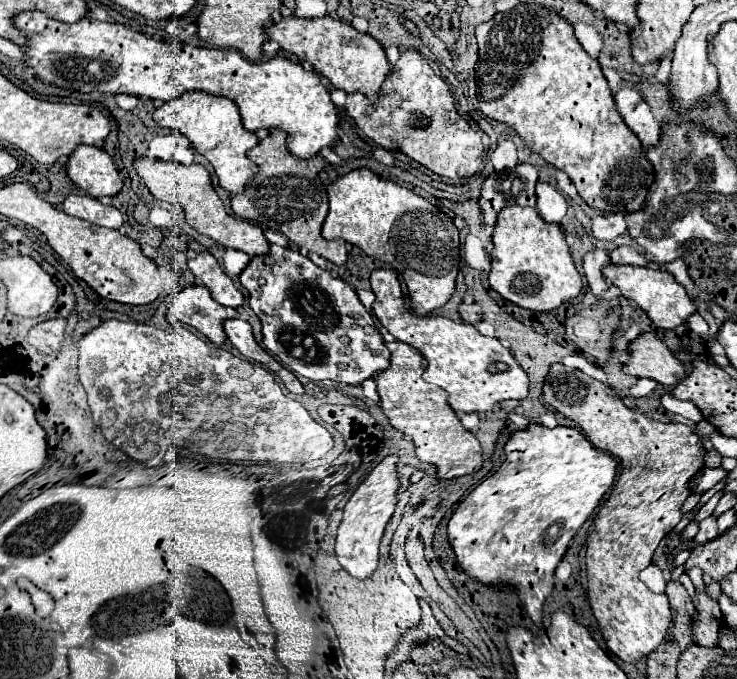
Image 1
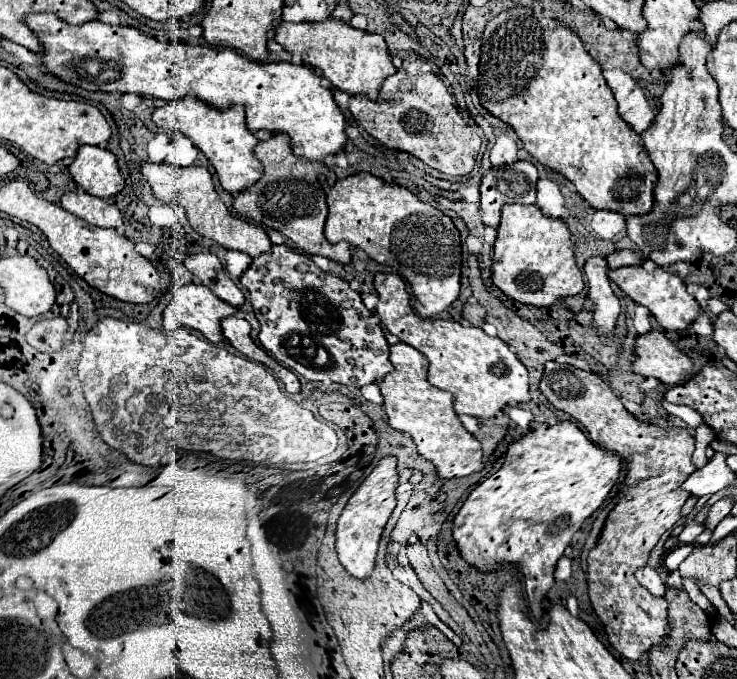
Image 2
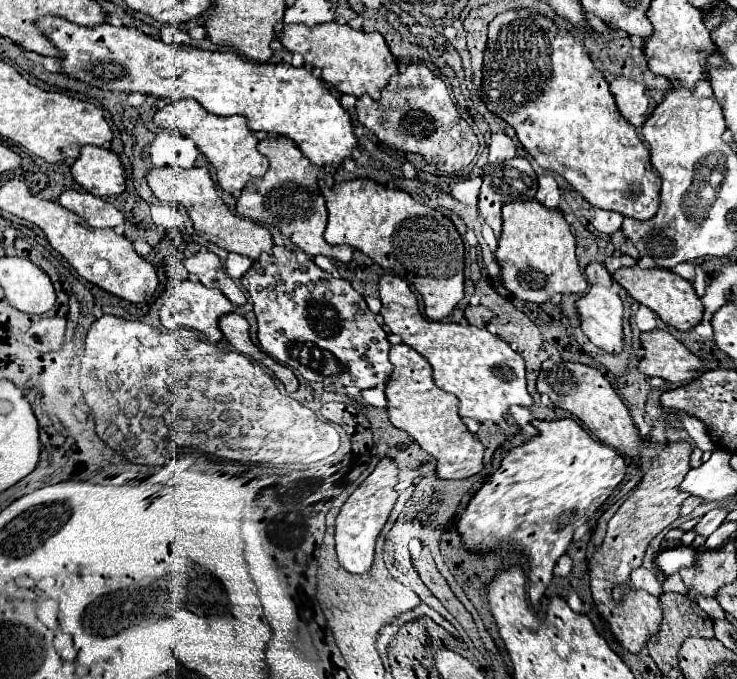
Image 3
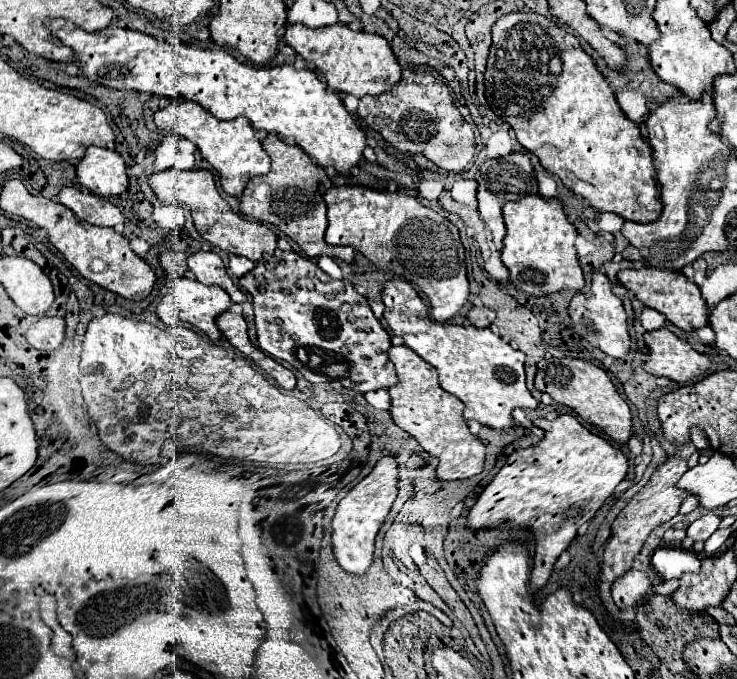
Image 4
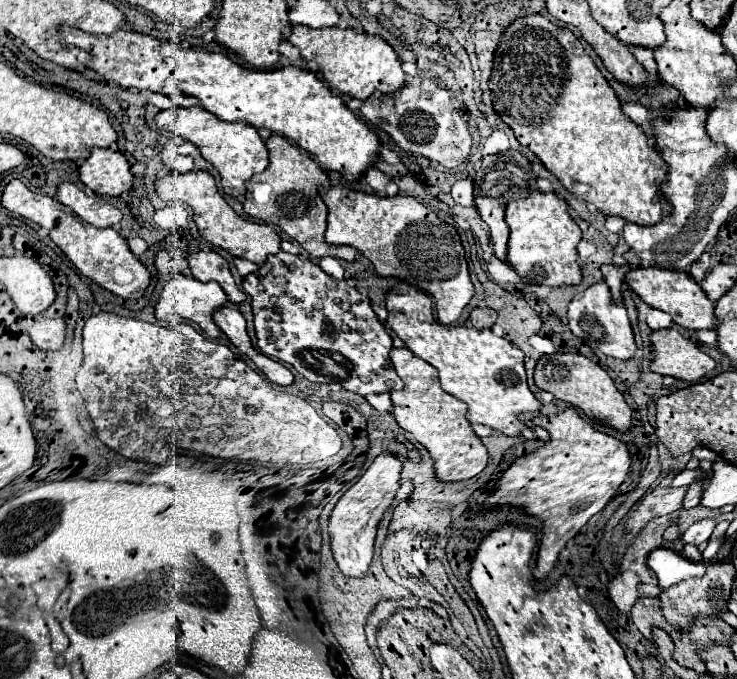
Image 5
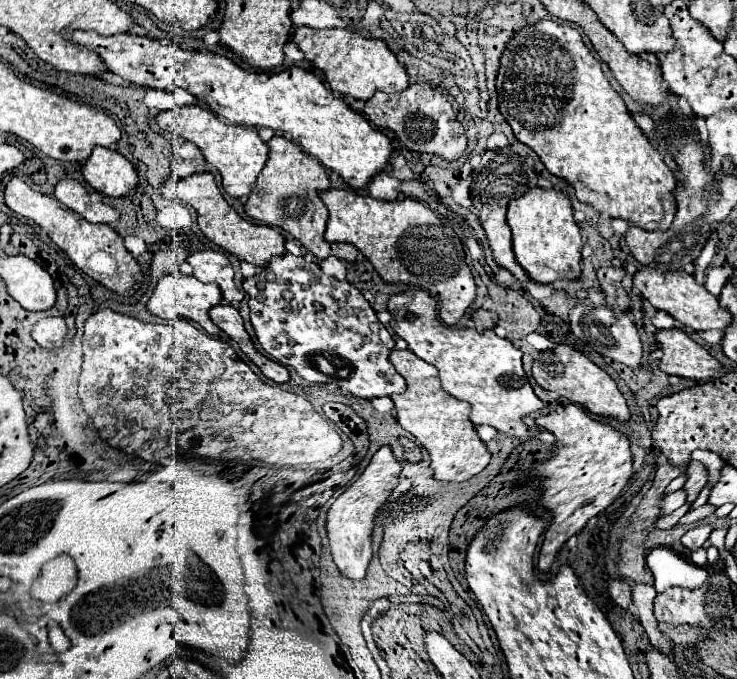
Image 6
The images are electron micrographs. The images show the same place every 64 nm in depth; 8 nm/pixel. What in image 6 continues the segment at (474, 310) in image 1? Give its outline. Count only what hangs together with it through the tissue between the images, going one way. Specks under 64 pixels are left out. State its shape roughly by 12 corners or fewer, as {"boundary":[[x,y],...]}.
{"boundary":[[476,310],[472,320],[478,332],[496,326],[498,316]]}

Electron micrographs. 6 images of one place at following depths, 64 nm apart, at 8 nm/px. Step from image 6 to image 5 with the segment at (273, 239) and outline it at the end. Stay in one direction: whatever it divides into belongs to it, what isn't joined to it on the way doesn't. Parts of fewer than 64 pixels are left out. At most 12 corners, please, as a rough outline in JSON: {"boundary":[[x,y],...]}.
{"boundary":[[208,172],[168,174],[166,202],[186,202],[200,234],[236,258],[280,252],[268,224],[240,218]]}

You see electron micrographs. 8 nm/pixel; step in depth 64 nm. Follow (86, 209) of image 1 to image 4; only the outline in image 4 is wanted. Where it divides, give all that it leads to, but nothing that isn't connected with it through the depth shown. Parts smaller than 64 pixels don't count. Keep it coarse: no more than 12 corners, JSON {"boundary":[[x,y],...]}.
{"boundary":[[64,186],[58,202],[94,226],[120,226],[122,212],[92,192]]}

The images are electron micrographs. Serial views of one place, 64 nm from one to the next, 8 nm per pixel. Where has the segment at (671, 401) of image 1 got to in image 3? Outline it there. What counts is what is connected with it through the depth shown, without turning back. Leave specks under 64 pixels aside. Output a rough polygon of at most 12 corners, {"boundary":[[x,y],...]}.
{"boundary":[[682,414],[684,430],[696,448],[712,452],[716,446],[706,426],[694,416]]}

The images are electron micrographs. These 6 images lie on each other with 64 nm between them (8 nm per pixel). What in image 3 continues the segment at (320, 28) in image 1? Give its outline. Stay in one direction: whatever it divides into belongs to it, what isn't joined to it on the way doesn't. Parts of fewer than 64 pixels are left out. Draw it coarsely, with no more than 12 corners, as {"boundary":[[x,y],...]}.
{"boundary":[[284,24],[280,42],[342,94],[380,90],[398,64],[380,34]]}

